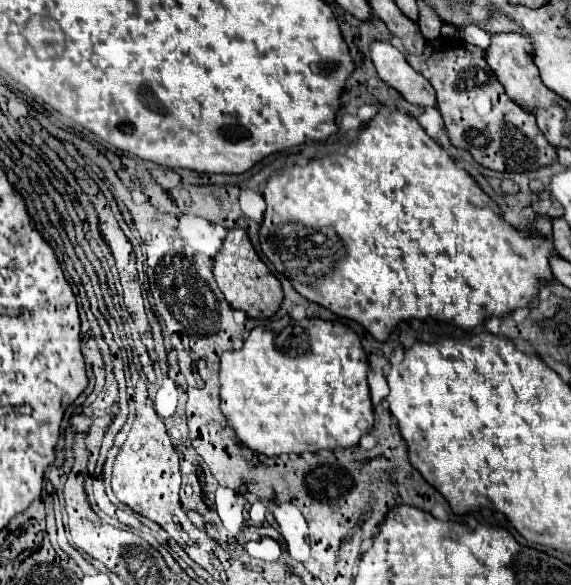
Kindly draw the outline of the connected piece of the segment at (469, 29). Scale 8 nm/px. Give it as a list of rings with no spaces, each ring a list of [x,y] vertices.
[[[475,25],[462,26],[459,28],[459,36],[465,40],[465,42],[471,42],[471,44],[477,44],[479,48],[487,48],[489,46],[489,38],[491,34],[477,28]]]

